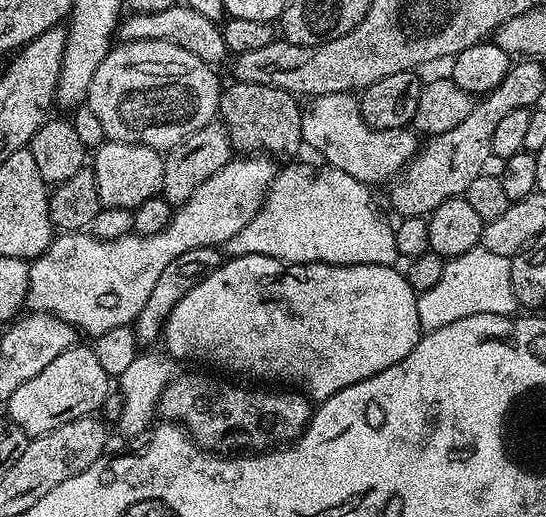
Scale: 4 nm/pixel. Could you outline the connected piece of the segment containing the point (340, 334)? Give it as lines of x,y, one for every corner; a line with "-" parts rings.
249,255
244,257
231,257
224,260
222,265
218,265
209,275
201,278
197,284
187,291
187,294
173,307
173,311
167,316
167,322
163,324
161,334
161,345
168,349
176,362
204,361
207,365
220,365
223,369
232,369
235,373
248,373
251,377
256,377
259,383
275,383
280,381
280,386
290,387
306,395
312,402
322,403
337,391
349,387
353,383
361,383
361,379
369,379
389,367
393,363
401,363
409,351
419,342
421,330
417,319
418,296
413,287
409,287
406,276
402,272
398,273
398,268
389,265
330,265
324,261
310,261
305,265
290,265
272,257
265,255

